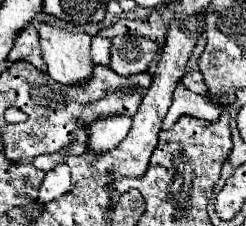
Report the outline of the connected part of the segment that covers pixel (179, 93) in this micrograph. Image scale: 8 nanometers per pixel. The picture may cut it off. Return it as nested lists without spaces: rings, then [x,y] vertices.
[[[179,82],[173,93],[173,102],[169,107],[169,113],[165,115],[161,129],[173,127],[173,123],[181,115],[191,115],[191,117],[201,117],[201,119],[207,119],[207,121],[217,121],[219,113],[221,113],[219,107],[211,105],[205,97],[201,97],[197,93],[191,93],[189,89],[185,89],[185,86]]]

